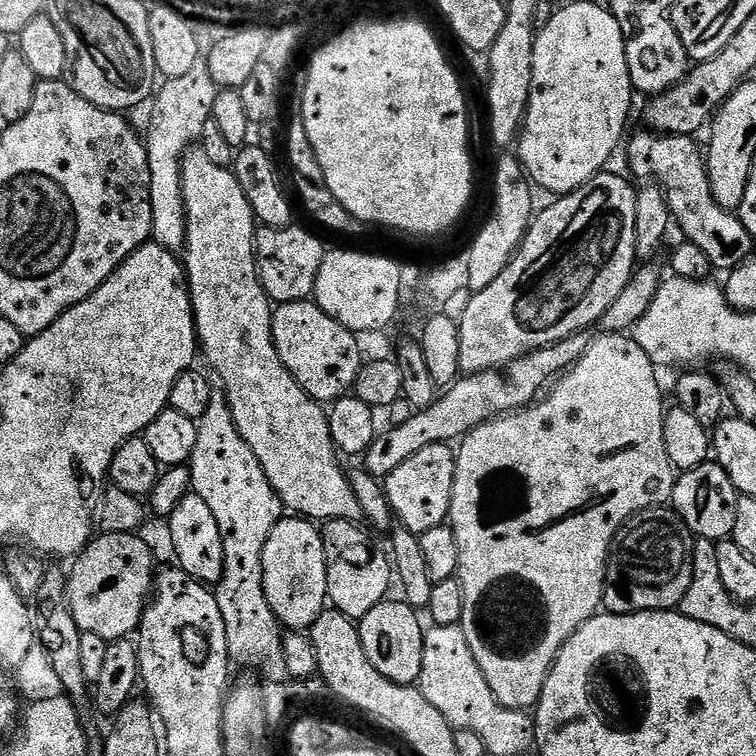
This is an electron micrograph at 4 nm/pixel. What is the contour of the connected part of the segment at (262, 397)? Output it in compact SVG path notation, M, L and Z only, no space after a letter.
M189 151L182 166L182 194L186 206L182 263L188 293L192 296L198 348L203 359L205 356L209 366L216 371L215 379L224 383L222 391L228 400L230 414L234 414L234 426L238 426L238 434L242 434L242 438L246 438L246 446L254 450L254 458L258 458L262 470L266 470L270 486L274 486L278 498L289 513L299 514L313 522L363 521L364 511L350 486L348 473L343 467L340 469L341 457L336 451L336 443L332 441L325 405L310 398L310 394L298 386L290 370L286 370L282 358L278 358L272 333L274 304L262 286L256 265L258 221L252 213L250 202L246 202L246 194L242 192L235 171L210 162L210 158L206 158L202 151Z

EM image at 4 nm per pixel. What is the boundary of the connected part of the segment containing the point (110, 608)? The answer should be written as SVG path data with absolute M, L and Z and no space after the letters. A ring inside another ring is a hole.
M106 532L97 535L71 561L72 573L68 572L66 576L67 604L81 632L98 634L98 638L111 642L131 637L139 629L144 609L148 607L154 592L152 548L142 537L135 532Z

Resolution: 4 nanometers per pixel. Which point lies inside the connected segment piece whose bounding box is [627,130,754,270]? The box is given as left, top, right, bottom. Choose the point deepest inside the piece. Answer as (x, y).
(680, 166)

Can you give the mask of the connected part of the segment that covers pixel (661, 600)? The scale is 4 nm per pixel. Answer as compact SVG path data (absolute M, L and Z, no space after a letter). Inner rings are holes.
M661 506L639 513L620 529L613 543L608 573L604 575L603 607L614 616L679 609L694 578L696 541L697 537L675 510Z

